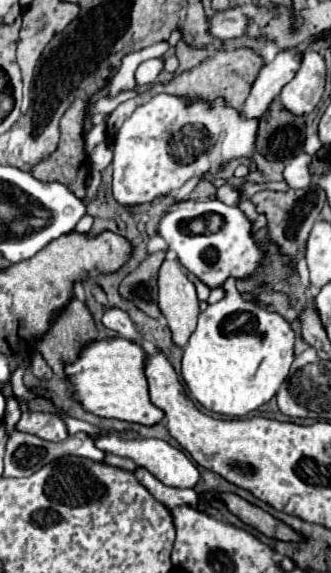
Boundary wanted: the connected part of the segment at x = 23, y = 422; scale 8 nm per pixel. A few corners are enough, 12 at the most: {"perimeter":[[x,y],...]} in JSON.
{"perimeter":[[20,400],[18,428],[46,440],[64,440],[66,424],[56,414],[28,412]]}

